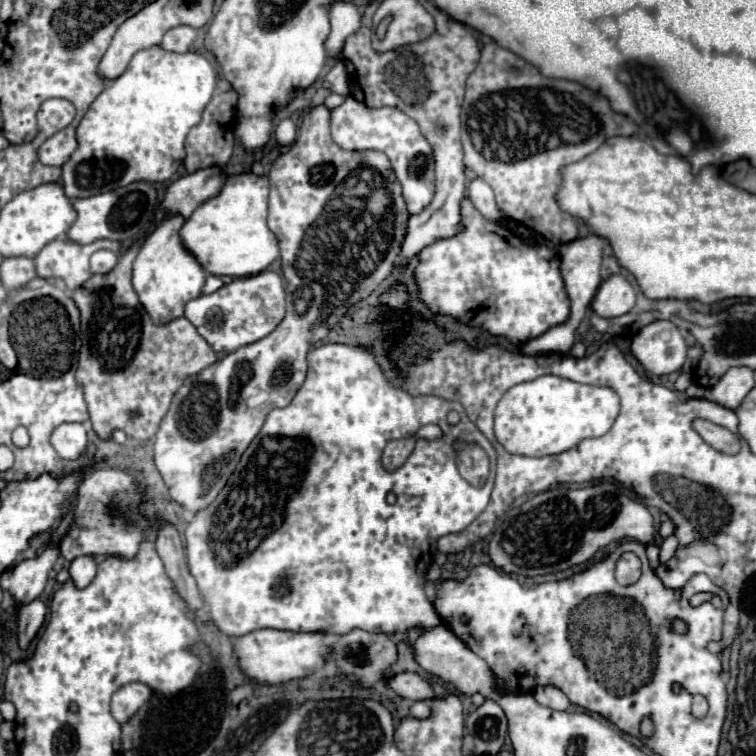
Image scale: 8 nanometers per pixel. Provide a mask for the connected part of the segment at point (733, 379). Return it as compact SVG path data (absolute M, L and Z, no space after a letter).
M730 368L716 386L706 388L704 398L720 406L736 410L744 396L754 388L754 372L750 368Z

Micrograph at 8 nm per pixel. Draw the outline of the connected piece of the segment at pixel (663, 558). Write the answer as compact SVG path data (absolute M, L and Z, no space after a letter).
M668 536L668 538L660 544L660 562L662 562L662 564L668 562L668 560L674 556L676 548L678 548L678 540L676 540L674 536Z

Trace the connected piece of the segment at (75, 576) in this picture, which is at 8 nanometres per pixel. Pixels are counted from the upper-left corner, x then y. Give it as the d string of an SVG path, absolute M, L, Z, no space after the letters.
M80 556L70 564L70 578L78 588L88 586L96 576L96 560L94 556Z

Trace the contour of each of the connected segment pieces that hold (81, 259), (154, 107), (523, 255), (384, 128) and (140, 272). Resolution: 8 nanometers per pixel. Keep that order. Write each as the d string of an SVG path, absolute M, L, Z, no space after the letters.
M58 238L56 242L50 242L40 250L40 254L34 258L36 270L40 278L62 278L66 282L66 288L72 292L76 286L84 286L84 282L90 278L90 256L92 252L106 248L114 254L122 252L122 242L94 242L88 246L68 242L68 238Z
M160 46L140 50L126 72L112 80L112 84L90 104L86 116L82 118L76 138L80 142L78 150L62 166L62 184L68 198L88 198L102 192L110 192L118 186L128 186L138 180L166 182L178 170L184 160L184 140L192 126L202 118L204 106L210 102L216 90L216 70L214 66L196 52L174 54Z
M464 198L464 202L460 204L460 214L462 214L462 226L464 226L464 230L460 232L460 234L456 234L456 236L452 236L452 238L440 238L440 240L436 240L436 242L432 242L432 246L426 246L424 250L420 250L420 254L418 254L418 258L420 258L420 262L418 262L418 266L414 268L414 280L416 280L416 286L418 286L418 292L420 292L420 298L422 298L422 302L428 306L428 310L430 312L434 312L434 314L446 314L446 316L452 316L456 322L470 322L470 318L464 318L466 316L466 312L468 310L486 310L486 312L490 312L492 316L496 316L496 320L492 318L492 320L482 320L480 322L480 328L482 330L486 330L490 336L494 336L494 338L506 338L508 342L512 342L512 344L524 344L526 340L532 340L532 338L538 338L540 334L544 334L548 328L552 328L552 326L556 326L556 324L562 324L566 318L568 318L568 314L570 314L570 300L568 300L568 294L566 294L566 290L564 290L564 282L562 282L562 276L560 276L560 260L558 260L558 254L550 248L550 246L546 246L546 244L530 244L528 240L524 240L524 238L518 238L518 236L514 236L512 232L508 234L508 236L512 236L512 242L506 238L506 226L502 226L502 224L494 224L494 222L490 222L490 220L486 220L476 208L474 208L474 204L470 202L470 198Z
M348 96L348 100L332 110L332 138L338 146L346 148L346 150L382 150L390 162L392 168L404 188L404 200L408 204L408 212L410 214L420 214L420 210L424 210L428 206L428 202L432 202L434 196L434 156L432 156L432 148L426 142L426 138L422 136L418 124L406 116L402 110L398 108L378 108L378 110L370 110L368 106L364 106L362 102L354 100L352 96Z
M172 214L156 224L156 228L146 236L140 252L132 266L132 286L140 298L140 304L156 324L168 324L184 314L186 302L202 294L206 272L194 254L184 246L180 238L180 228L186 222L184 216Z

